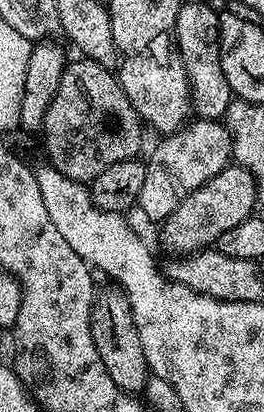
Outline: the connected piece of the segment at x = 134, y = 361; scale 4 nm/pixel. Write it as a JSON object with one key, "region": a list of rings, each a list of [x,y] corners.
{"region":[[[106,283],[103,289],[101,286],[95,292],[90,308],[90,330],[92,343],[96,343],[96,351],[104,363],[104,368],[108,370],[108,375],[112,375],[112,383],[116,383],[116,387],[120,387],[123,393],[141,394],[148,380],[144,347],[140,347],[140,331],[136,331],[128,295],[120,286]]]}

